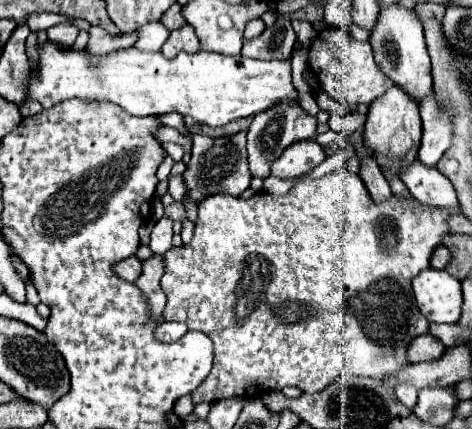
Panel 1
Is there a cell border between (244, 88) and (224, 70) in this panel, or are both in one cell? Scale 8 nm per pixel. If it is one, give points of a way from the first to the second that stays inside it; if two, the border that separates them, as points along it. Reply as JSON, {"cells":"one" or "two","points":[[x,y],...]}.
{"cells":"one","points":[[231,83]]}

